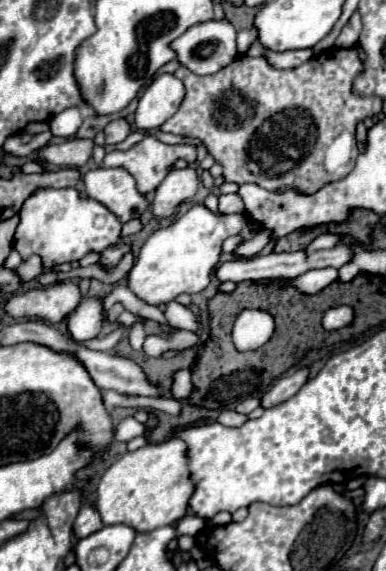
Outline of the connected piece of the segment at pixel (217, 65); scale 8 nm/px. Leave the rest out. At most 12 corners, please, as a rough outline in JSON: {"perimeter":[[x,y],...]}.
{"perimeter":[[231,22],[195,24],[173,40],[177,60],[215,74],[237,58]]}

